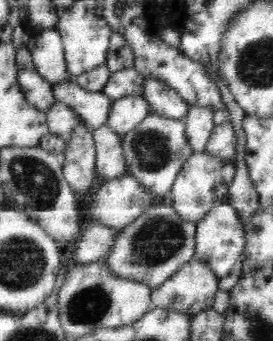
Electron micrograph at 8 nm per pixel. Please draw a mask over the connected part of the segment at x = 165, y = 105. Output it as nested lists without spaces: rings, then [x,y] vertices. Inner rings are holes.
[[[145,76],[143,79],[142,96],[150,103],[153,114],[164,118],[183,119],[188,115],[190,105],[182,100],[178,92],[163,81]]]

